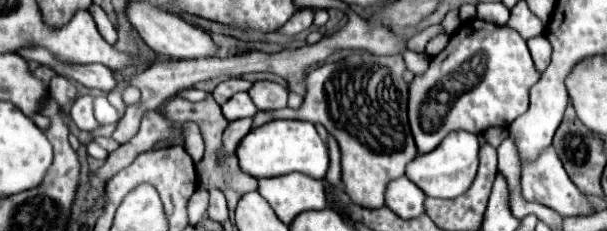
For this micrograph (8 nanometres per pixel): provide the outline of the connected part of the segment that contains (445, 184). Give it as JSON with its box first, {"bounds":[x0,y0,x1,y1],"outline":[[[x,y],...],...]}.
{"bounds":[407,131,479,198],"outline":[[[456,131],[447,134],[447,138],[431,154],[419,154],[407,166],[407,178],[415,182],[427,196],[457,198],[473,184],[477,164],[479,164],[478,136],[465,131]]]}

